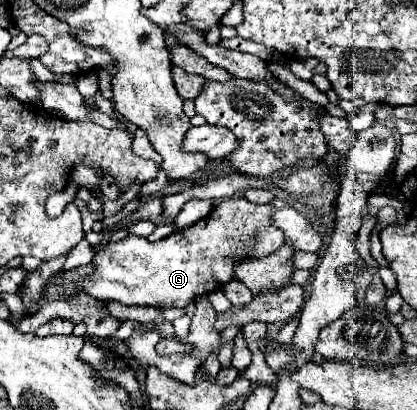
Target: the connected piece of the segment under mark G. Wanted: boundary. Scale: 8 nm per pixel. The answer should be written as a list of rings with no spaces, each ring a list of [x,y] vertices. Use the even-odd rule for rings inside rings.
[[[228,198],[218,202],[212,212],[196,222],[190,228],[176,230],[168,238],[162,238],[158,242],[148,242],[142,236],[128,234],[124,240],[108,244],[100,248],[92,260],[94,272],[80,278],[76,286],[84,290],[88,296],[100,300],[100,302],[120,302],[124,306],[166,306],[166,308],[186,308],[188,302],[210,294],[212,290],[218,290],[222,284],[230,282],[234,278],[234,266],[240,260],[246,258],[264,258],[276,252],[282,246],[282,234],[280,230],[272,230],[268,224],[268,218],[272,216],[270,204],[252,204],[244,198]]]

